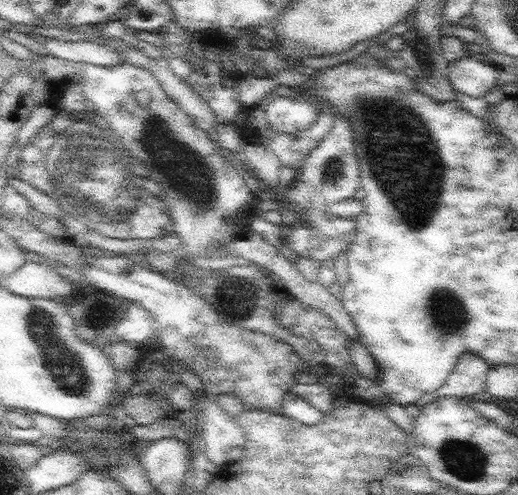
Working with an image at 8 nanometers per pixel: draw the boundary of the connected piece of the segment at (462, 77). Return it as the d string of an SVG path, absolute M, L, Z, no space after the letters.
M469 55L448 63L448 76L453 87L469 97L485 97L496 86L500 72L496 66Z

